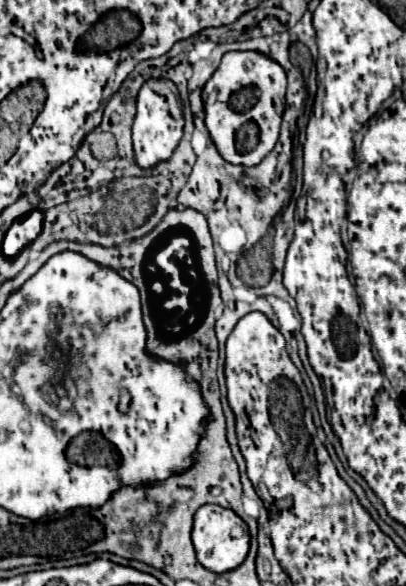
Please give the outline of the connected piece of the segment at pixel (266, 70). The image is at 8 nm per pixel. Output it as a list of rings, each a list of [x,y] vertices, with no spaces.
[[[229,51],[203,89],[205,125],[221,153],[233,165],[253,167],[275,147],[285,111],[285,69],[259,51]]]

